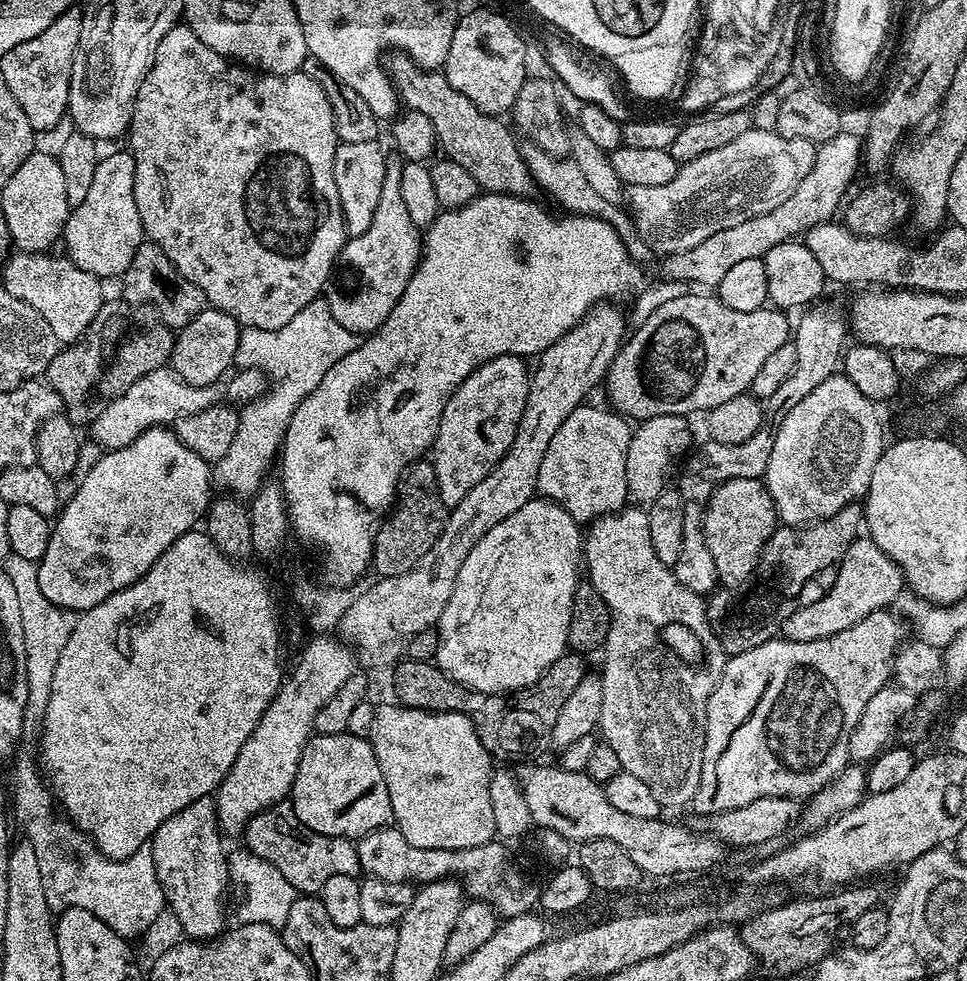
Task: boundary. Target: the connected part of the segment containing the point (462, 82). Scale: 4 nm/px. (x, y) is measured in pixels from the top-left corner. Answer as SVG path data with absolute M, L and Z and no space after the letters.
M479 6L465 12L457 19L454 38L450 38L450 54L442 65L444 77L458 90L466 94L478 110L497 118L511 113L523 83L530 77L528 71L528 48L525 37L516 33L516 28L500 12L491 12Z

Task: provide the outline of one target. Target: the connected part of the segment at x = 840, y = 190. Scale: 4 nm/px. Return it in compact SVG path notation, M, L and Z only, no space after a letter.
M841 130L830 141L823 142L817 147L814 166L810 168L810 173L802 178L802 183L794 190L794 194L786 198L786 202L782 202L767 214L759 215L758 218L750 218L749 221L739 223L737 226L718 230L688 251L669 253L661 259L663 260L662 272L665 275L663 277L670 282L683 284L694 282L704 285L701 286L704 288L714 288L720 284L723 275L735 263L749 258L763 259L771 247L780 245L784 241L797 239L812 227L831 221L835 217L834 212L839 211L845 199L844 194L857 170L860 170L862 159L861 137L848 130Z

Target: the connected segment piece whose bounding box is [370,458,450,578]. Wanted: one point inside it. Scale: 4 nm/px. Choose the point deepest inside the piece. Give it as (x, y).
(418, 517)

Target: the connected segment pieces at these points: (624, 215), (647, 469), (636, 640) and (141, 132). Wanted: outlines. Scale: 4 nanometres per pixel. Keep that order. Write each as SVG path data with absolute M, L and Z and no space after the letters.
M531 142L525 143L522 151L524 153L524 161L532 174L533 181L539 187L541 184L564 207L561 209L565 213L575 216L593 216L602 222L606 222L612 227L613 233L623 242L626 252L630 253L633 260L637 262L645 262L644 260L648 260L651 256L654 256L654 249L636 231L636 226L631 215L623 207L606 202L589 185L588 179L585 179L585 175L582 174L580 167L576 166L571 158L551 156L546 150L540 149L537 144Z
M656 415L641 421L633 431L626 458L627 488L633 501L649 504L668 487L673 465L676 462L678 464L691 449L692 434L689 424L691 423L683 416Z
M625 506L619 512L611 512L609 516L601 516L600 519L592 521L590 531L582 544L582 560L586 565L586 580L602 594L606 606L612 612L612 621L607 638L604 639L602 655L604 655L604 672L599 673L602 682L602 714L598 725L599 735L603 743L618 754L618 762L621 769L630 774L634 774L646 786L650 786L650 791L654 798L658 798L661 809L680 808L691 805L694 794L698 790L698 782L702 778L702 754L704 753L704 739L706 730L706 710L708 709L708 699L710 694L714 694L716 683L720 681L720 675L724 672L726 663L726 653L724 647L718 642L714 630L708 621L708 610L706 600L701 593L690 590L678 582L675 571L669 565L664 564L658 559L658 554L654 554L654 545L650 542L650 518L647 511L640 506Z
M180 22L165 34L162 42L158 42L158 50L154 50L152 65L148 67L148 73L142 78L142 82L138 86L138 94L134 102L134 114L126 133L127 140L129 144L127 144L127 147L134 158L134 202L138 202L138 218L142 218L145 237L151 243L158 245L162 250L162 254L166 254L166 258L170 258L170 262L176 267L178 274L182 274L182 278L186 278L186 282L194 282L194 286L198 286L198 290L202 290L202 294L207 298L211 307L230 314L230 318L237 320L244 328L278 330L282 326L286 326L286 322L290 322L290 318L294 318L294 314L298 314L298 310L302 310L302 306L314 302L325 291L324 283L328 279L328 283L333 279L340 252L344 249L346 243L346 233L344 230L344 219L342 218L342 206L338 202L338 185L334 182L334 154L338 143L336 139L336 123L334 122L330 100L326 98L326 92L322 90L322 86L318 86L318 82L314 82L314 78L307 76L303 70L291 72L285 76L257 74L253 69L241 66L239 63L229 60L228 57L210 50L210 46L206 46L206 42L202 42L202 38L198 38L198 34L194 34L194 30L190 30L187 23Z

